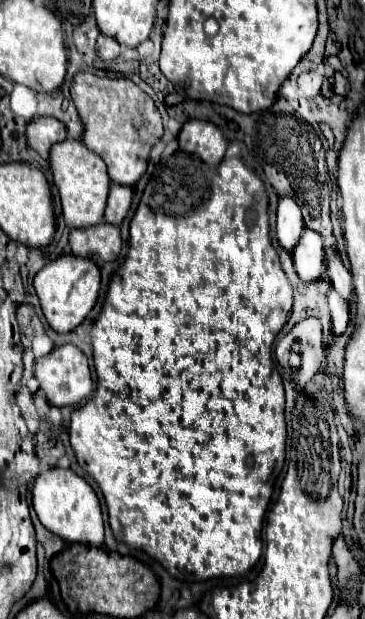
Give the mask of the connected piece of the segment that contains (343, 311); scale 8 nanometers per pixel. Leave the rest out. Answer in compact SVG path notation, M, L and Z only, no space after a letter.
M329 285L327 291L327 301L329 301L329 309L331 309L331 323L333 323L333 333L341 335L347 327L349 321L349 305L345 299L341 299L337 295L337 289L333 285Z

